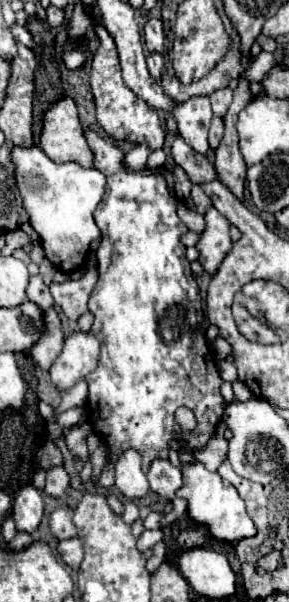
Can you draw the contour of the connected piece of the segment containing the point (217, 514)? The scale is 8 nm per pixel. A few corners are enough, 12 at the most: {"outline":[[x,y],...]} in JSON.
{"outline":[[201,462],[183,466],[189,518],[217,540],[257,532],[233,486]]}

